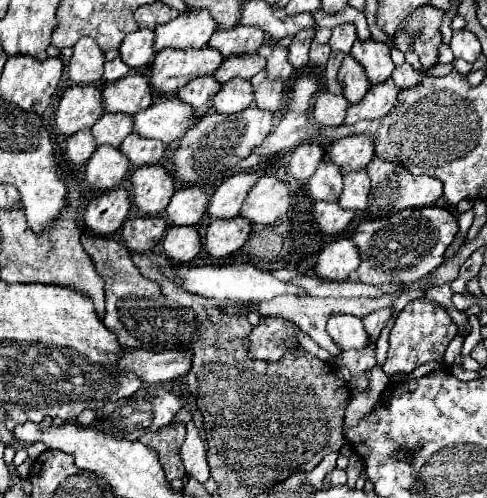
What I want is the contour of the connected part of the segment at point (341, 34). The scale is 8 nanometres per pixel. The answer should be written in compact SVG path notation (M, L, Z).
M342 24L332 30L332 38L328 44L332 50L340 50L346 54L346 52L350 52L354 40L356 40L356 28L352 24Z

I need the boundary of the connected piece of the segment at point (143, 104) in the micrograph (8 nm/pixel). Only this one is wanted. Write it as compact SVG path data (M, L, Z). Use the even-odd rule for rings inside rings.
M128 74L118 82L102 88L104 112L126 112L136 114L152 104L152 90L148 78L142 74Z

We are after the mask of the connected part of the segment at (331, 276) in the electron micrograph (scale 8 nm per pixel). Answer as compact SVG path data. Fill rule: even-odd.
M340 238L330 242L316 260L316 276L322 280L348 280L348 274L356 270L360 264L360 256L356 246L348 238Z

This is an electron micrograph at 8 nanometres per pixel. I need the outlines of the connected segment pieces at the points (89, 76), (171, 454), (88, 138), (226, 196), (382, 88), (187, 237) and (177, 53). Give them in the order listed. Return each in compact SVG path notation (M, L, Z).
M80 38L72 48L72 58L68 62L70 80L76 84L92 84L102 78L104 72L104 52L98 48L94 38Z
M172 422L156 432L146 432L140 436L140 442L144 446L158 452L168 482L186 478L186 470L180 460L180 446L184 442L184 436L186 436L186 424L182 422Z
M84 130L84 132L80 132L80 134L74 134L74 136L68 138L66 154L68 154L68 158L70 158L76 166L86 164L94 150L96 150L96 142L94 142L94 138L92 138L92 134L90 134L88 130Z
M240 172L226 178L210 198L208 216L224 220L236 218L240 214L240 206L248 194L248 188L252 188L256 178L258 174L248 174L248 172Z
M392 80L372 86L368 94L362 98L362 102L348 106L344 124L350 126L350 124L356 124L358 120L374 120L374 118L386 116L396 104L398 92L400 88Z
M172 226L164 238L164 252L170 260L186 264L194 260L200 252L200 234L192 226Z
M204 46L200 50L172 50L166 48L156 54L152 64L152 76L150 84L156 92L170 96L180 90L188 80L196 76L214 74L214 70L222 64L224 56L218 54L218 50L212 50L210 46Z

